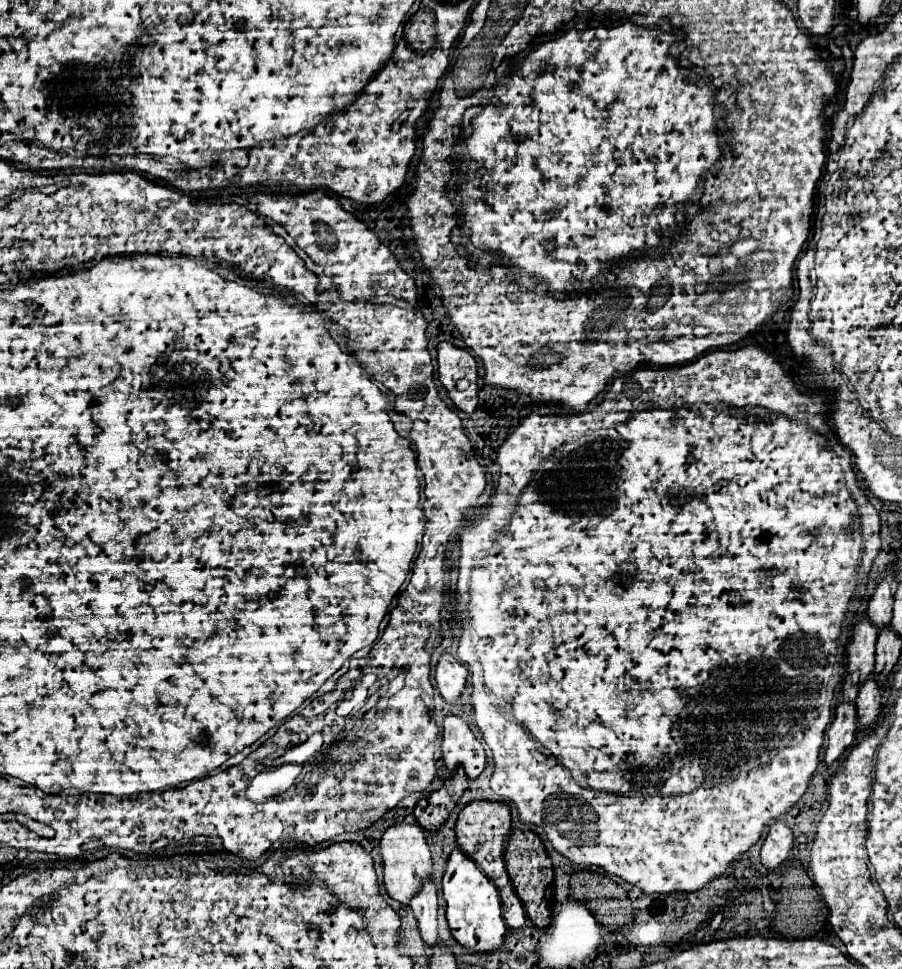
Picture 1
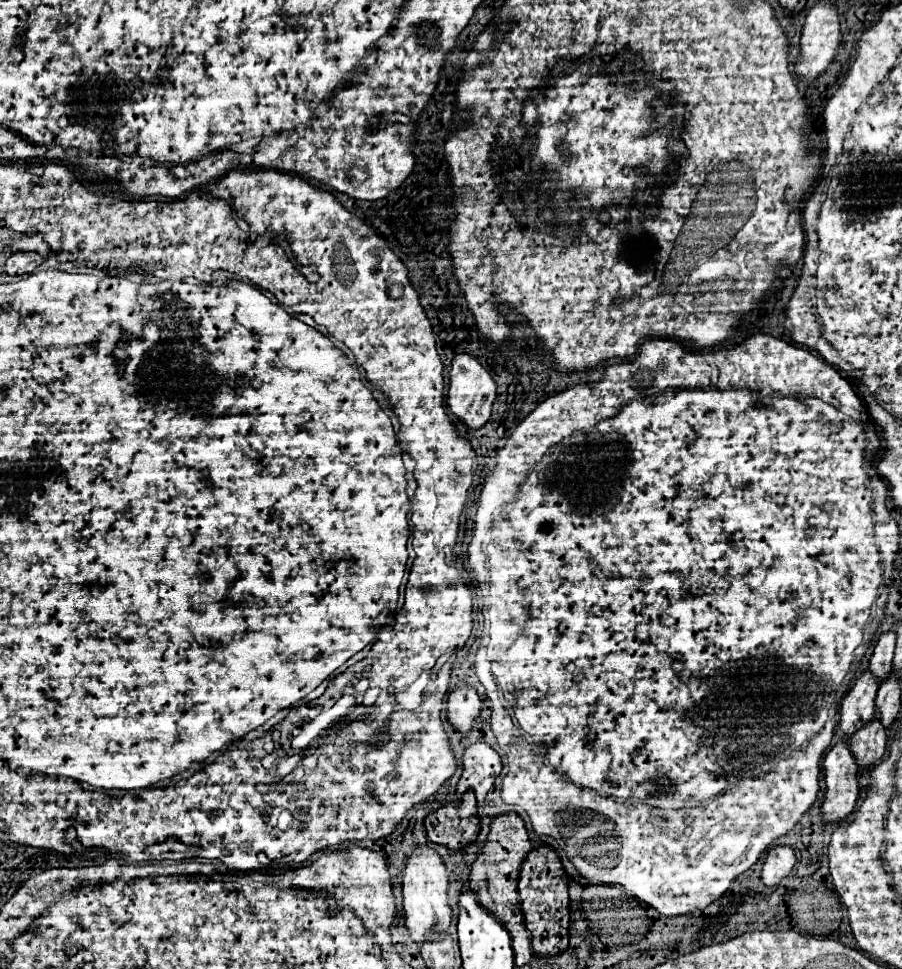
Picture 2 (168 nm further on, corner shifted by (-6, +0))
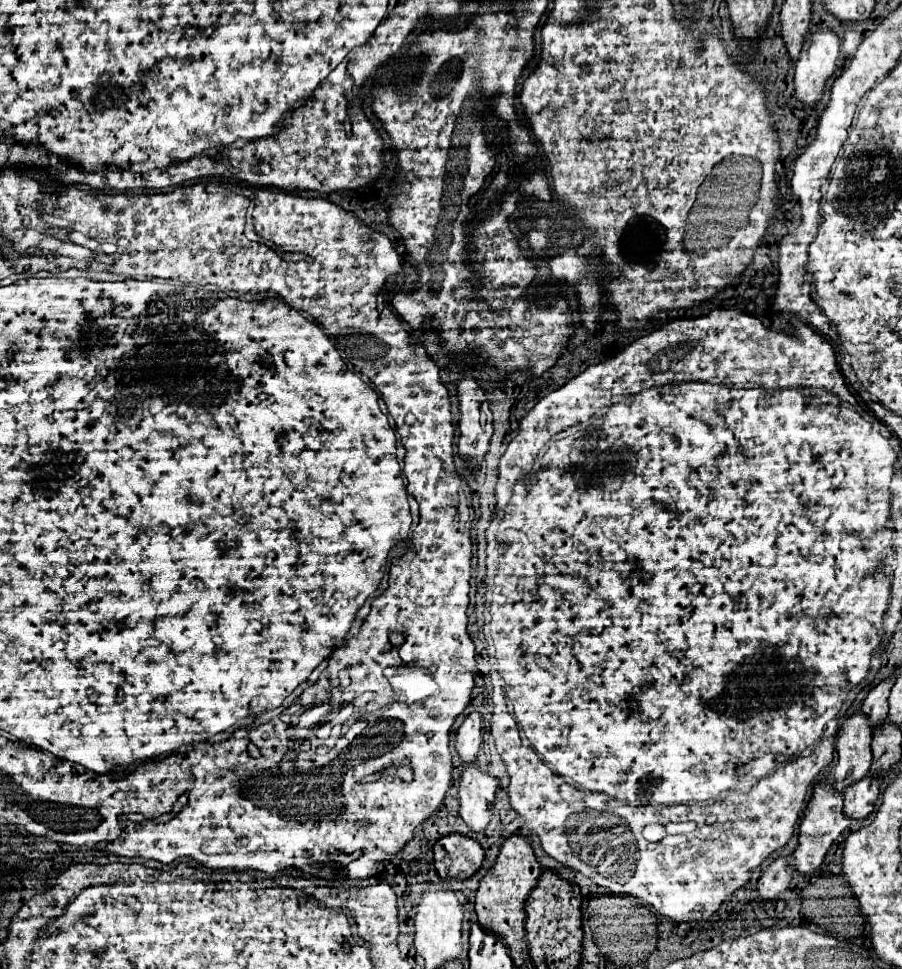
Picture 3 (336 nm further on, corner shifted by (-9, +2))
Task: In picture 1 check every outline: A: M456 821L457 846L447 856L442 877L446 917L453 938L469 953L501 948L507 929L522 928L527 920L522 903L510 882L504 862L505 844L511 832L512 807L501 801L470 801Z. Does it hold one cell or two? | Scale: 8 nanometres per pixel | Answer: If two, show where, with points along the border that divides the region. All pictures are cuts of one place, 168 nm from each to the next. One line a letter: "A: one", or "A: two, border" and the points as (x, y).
A: two, border (456, 846), (475, 863), (497, 889), (501, 901), (501, 917), (507, 928)

